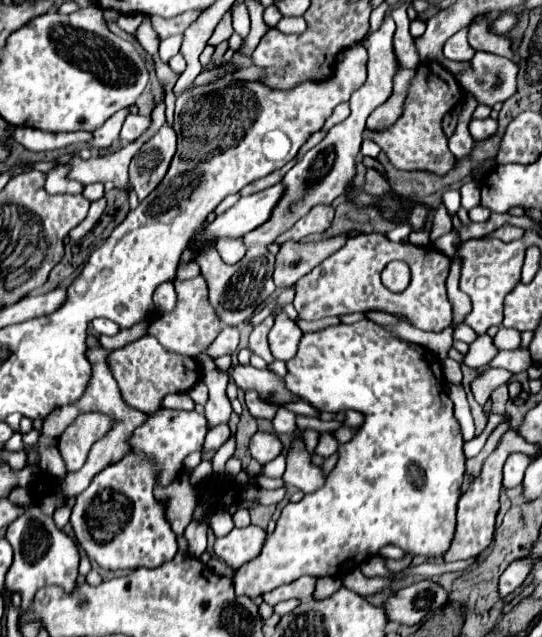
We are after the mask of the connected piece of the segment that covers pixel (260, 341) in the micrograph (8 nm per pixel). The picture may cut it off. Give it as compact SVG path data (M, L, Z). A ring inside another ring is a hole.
M275 316L265 318L259 326L253 328L253 332L251 332L251 336L249 336L249 348L251 348L255 354L259 354L267 364L273 362L273 354L271 354L269 344L267 344L267 334L269 334L269 330L271 330L271 326L273 326L273 320L275 320Z

